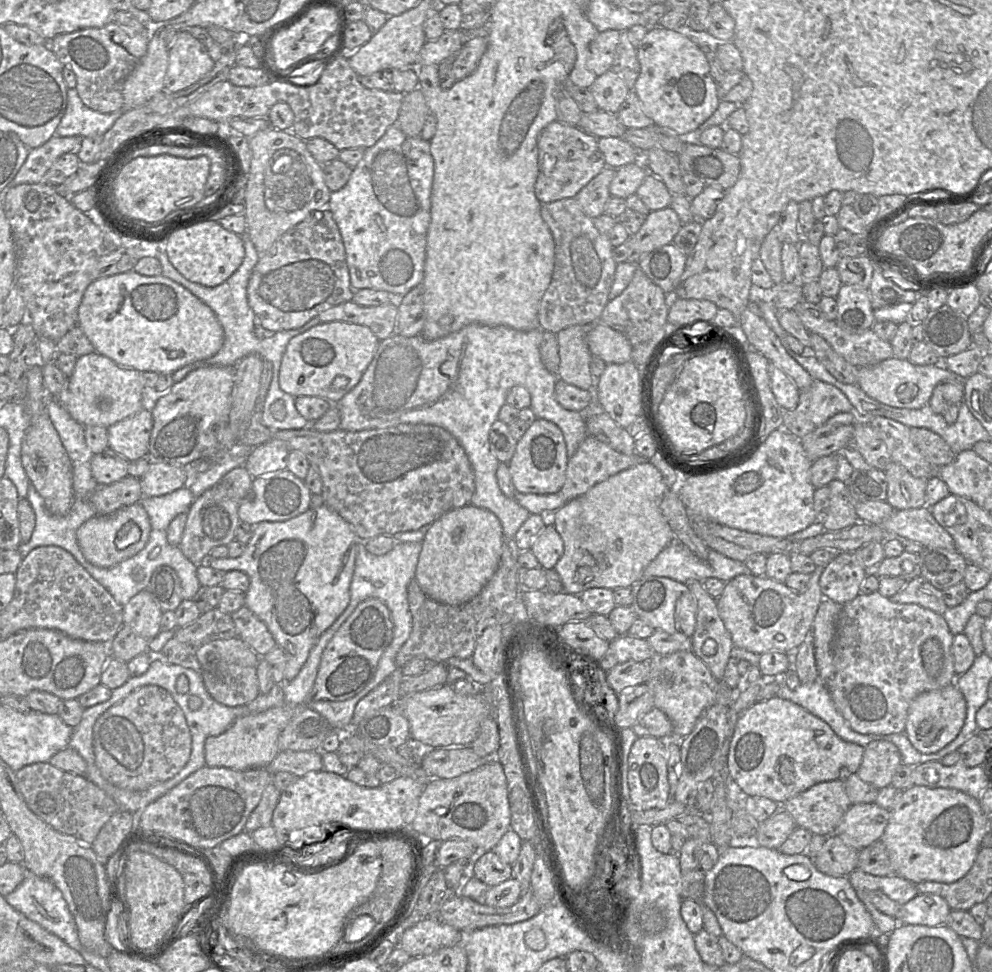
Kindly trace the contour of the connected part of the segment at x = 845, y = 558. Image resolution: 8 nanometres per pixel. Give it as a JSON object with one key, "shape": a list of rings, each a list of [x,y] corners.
{"shape":[[[843,552],[824,568],[819,585],[826,598],[844,605],[858,596],[869,572],[860,564],[855,552]]]}

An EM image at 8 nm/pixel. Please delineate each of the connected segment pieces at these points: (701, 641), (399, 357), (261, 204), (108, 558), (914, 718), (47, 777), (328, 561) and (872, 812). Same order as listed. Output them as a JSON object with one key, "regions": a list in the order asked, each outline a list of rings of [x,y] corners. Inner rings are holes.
{"regions":[[[[694,581],[689,584],[689,588],[697,601],[697,622],[691,637],[691,650],[706,664],[715,679],[722,682],[725,668],[731,657],[731,650],[734,647],[731,635],[720,617],[717,599],[707,592],[703,582]]],[[[469,324],[457,332],[436,340],[426,340],[422,335],[404,337],[394,333],[381,340],[377,351],[357,385],[341,398],[335,406],[340,414],[339,429],[362,431],[381,429],[399,424],[429,424],[447,430],[464,449],[471,464],[475,491],[470,504],[494,513],[501,522],[503,535],[514,538],[530,513],[514,498],[508,498],[499,488],[496,471],[499,461],[489,446],[489,431],[498,419],[501,407],[506,403],[510,389],[516,385],[525,387],[530,393],[530,409],[539,419],[556,424],[562,431],[568,459],[587,437],[583,414],[563,408],[555,399],[556,374],[549,372],[540,357],[542,329],[520,331],[506,326]]],[[[268,127],[248,137],[248,143],[251,164],[241,186],[245,187],[244,217],[246,234],[260,255],[312,211],[328,206],[331,191],[325,183],[322,165],[310,154],[306,141],[291,130]]],[[[136,502],[88,519],[77,529],[76,538],[88,562],[98,567],[111,567],[138,553],[147,543],[150,531],[149,516],[140,502]]],[[[954,683],[942,689],[923,692],[910,704],[905,734],[919,752],[936,753],[957,737],[964,725],[966,714],[965,697]]],[[[48,762],[26,765],[15,772],[18,789],[28,808],[56,831],[91,845],[104,824],[119,811],[118,804],[86,777],[65,772]]],[[[325,504],[310,507],[302,514],[285,521],[253,524],[253,529],[253,535],[241,556],[208,558],[207,555],[204,563],[217,570],[239,570],[248,575],[250,585],[245,592],[245,606],[266,624],[277,645],[284,650],[287,656],[284,682],[289,682],[297,676],[322,633],[348,606],[356,555],[362,541],[350,524]]],[[[875,802],[851,805],[833,834],[860,851],[881,839],[890,815],[890,810]]]]}

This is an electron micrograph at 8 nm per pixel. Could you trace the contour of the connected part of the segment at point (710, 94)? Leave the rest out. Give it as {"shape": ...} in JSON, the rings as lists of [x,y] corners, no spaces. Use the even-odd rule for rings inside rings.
{"shape":[[[651,26],[636,48],[636,56],[640,73],[633,91],[652,124],[685,136],[715,112],[720,102],[717,83],[710,75],[703,48],[691,39],[667,28]]]}

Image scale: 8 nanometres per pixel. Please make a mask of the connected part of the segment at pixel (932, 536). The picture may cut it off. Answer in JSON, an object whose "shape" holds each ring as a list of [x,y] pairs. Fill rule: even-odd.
{"shape":[[[929,507],[915,509],[895,510],[895,512],[877,524],[886,530],[891,536],[898,538],[907,538],[923,547],[944,548],[947,550],[956,550],[952,536],[935,520]]]}

